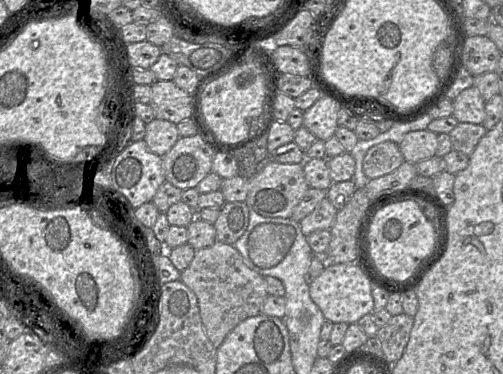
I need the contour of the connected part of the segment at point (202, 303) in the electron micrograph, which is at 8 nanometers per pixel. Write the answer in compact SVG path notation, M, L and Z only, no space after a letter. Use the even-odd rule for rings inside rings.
M218 240L211 246L195 250L192 262L181 272L180 280L195 293L205 332L216 349L240 322L261 313L263 303L269 295L264 276L245 264L233 244L226 244Z

